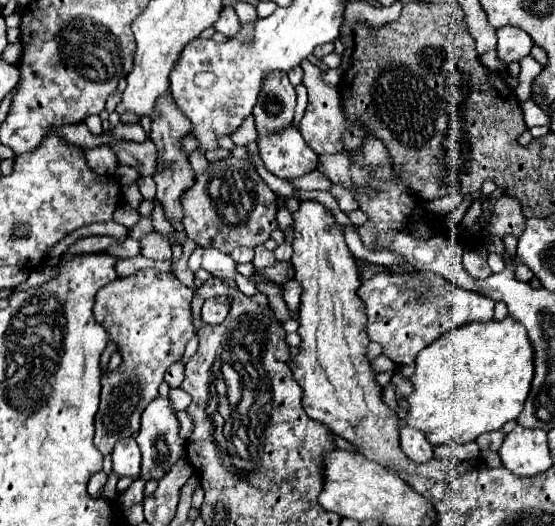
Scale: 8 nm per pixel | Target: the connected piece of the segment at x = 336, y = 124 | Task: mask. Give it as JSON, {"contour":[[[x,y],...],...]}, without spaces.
{"contour":[[[308,60],[300,62],[302,70],[304,70],[304,86],[308,88],[308,108],[306,114],[300,122],[300,132],[304,136],[304,140],[308,142],[308,146],[316,152],[316,154],[336,154],[336,152],[344,152],[342,146],[342,134],[346,130],[346,116],[340,104],[340,94],[338,88],[332,88],[328,84],[322,82],[320,78],[320,68],[316,68],[314,64],[310,64]]]}

